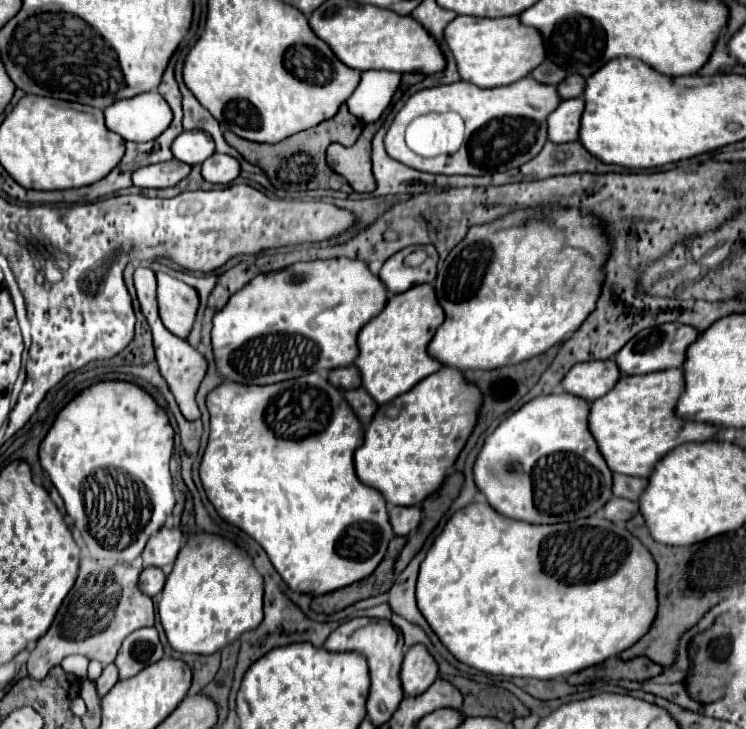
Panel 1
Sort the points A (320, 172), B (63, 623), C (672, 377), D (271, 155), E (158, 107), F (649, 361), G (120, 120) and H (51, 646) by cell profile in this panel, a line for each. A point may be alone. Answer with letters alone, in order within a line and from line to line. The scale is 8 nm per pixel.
A D
B H
C
E G
F

